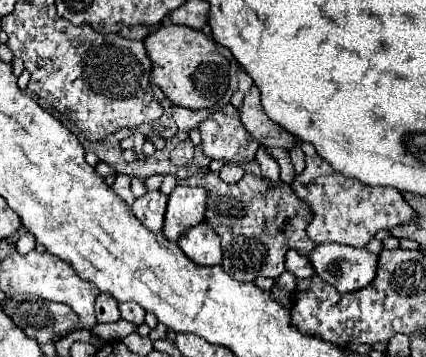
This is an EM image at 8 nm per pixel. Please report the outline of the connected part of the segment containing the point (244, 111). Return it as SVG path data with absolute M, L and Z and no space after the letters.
M252 87L242 101L240 107L240 121L246 127L246 131L266 147L284 147L292 149L294 145L294 135L290 135L284 127L274 123L262 109L260 103L260 91L258 87Z

